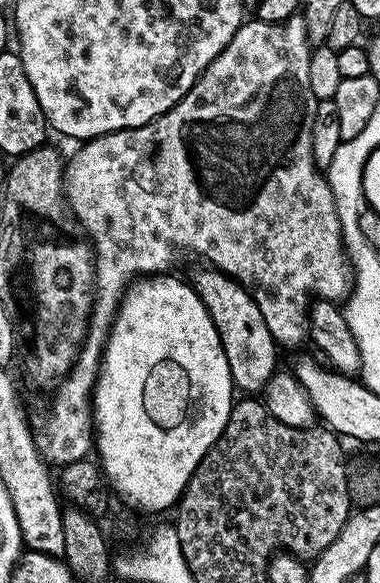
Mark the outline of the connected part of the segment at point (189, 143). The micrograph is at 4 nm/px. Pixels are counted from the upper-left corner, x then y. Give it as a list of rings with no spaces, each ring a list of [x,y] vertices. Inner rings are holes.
[[[304,16],[289,17],[286,21],[271,23],[270,21],[246,20],[235,31],[235,35],[219,51],[217,58],[197,77],[196,83],[183,95],[175,107],[171,107],[161,117],[151,123],[134,129],[124,129],[108,133],[102,137],[92,137],[80,146],[81,150],[65,161],[65,200],[69,209],[76,217],[86,237],[93,246],[95,258],[95,304],[89,315],[89,332],[85,334],[85,343],[77,355],[77,364],[70,369],[63,379],[65,389],[58,388],[53,397],[53,406],[45,417],[45,422],[35,429],[37,450],[50,466],[60,467],[67,463],[86,460],[94,452],[95,434],[93,431],[93,384],[97,381],[97,371],[101,368],[101,354],[105,351],[105,340],[109,338],[109,327],[117,315],[117,307],[126,292],[127,286],[142,275],[161,275],[169,269],[181,253],[194,253],[197,257],[206,257],[212,268],[234,277],[242,287],[259,303],[259,311],[263,311],[263,320],[267,323],[267,331],[271,331],[278,346],[297,345],[307,337],[309,328],[309,306],[311,296],[334,303],[341,303],[348,298],[353,283],[353,267],[347,263],[345,240],[341,238],[341,220],[337,214],[335,195],[329,186],[328,176],[319,168],[313,151],[313,120],[317,114],[318,99],[311,91],[311,75],[309,74],[309,55],[311,38],[305,26]]]

